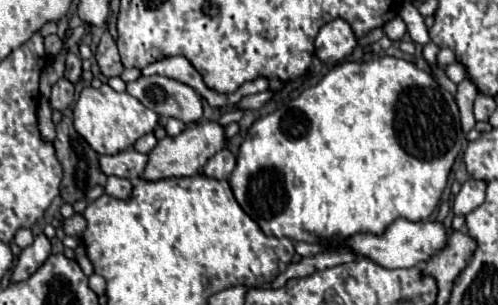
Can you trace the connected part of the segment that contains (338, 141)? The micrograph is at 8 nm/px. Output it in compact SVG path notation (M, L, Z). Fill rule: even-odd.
M375 56L369 62L341 62L333 70L329 70L329 74L325 74L317 84L305 88L297 98L283 102L271 114L259 118L249 128L243 144L239 146L237 164L235 164L233 174L229 176L229 184L233 188L233 194L239 206L259 224L259 228L267 236L305 240L305 242L315 242L315 240L327 242L331 238L345 240L359 232L383 234L383 230L397 218L417 222L417 220L427 220L433 214L443 194L443 188L447 184L447 176L455 162L455 156L461 150L463 138L465 138L465 132L461 130L461 124L459 124L459 110L457 110L453 94L441 88L429 72L419 70L413 62L393 58L393 56Z

